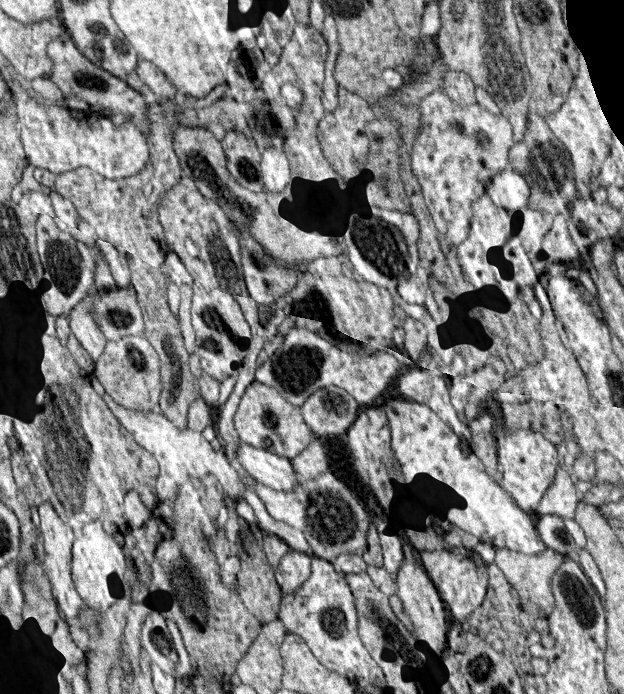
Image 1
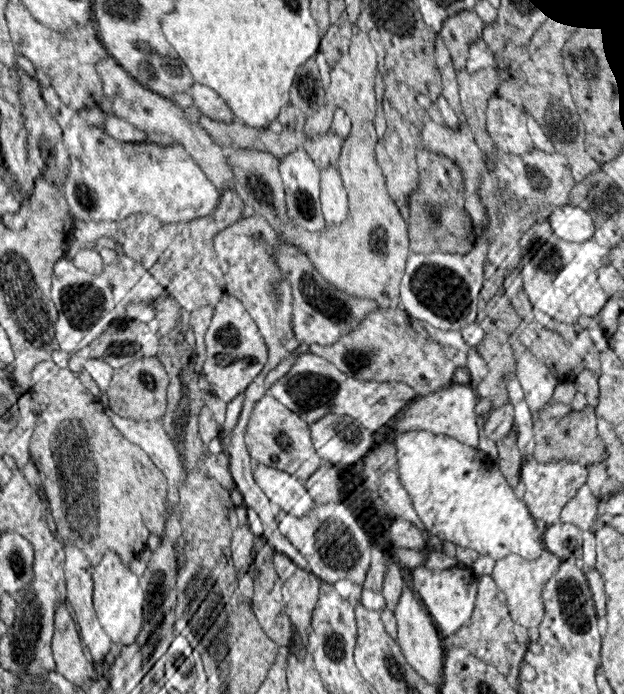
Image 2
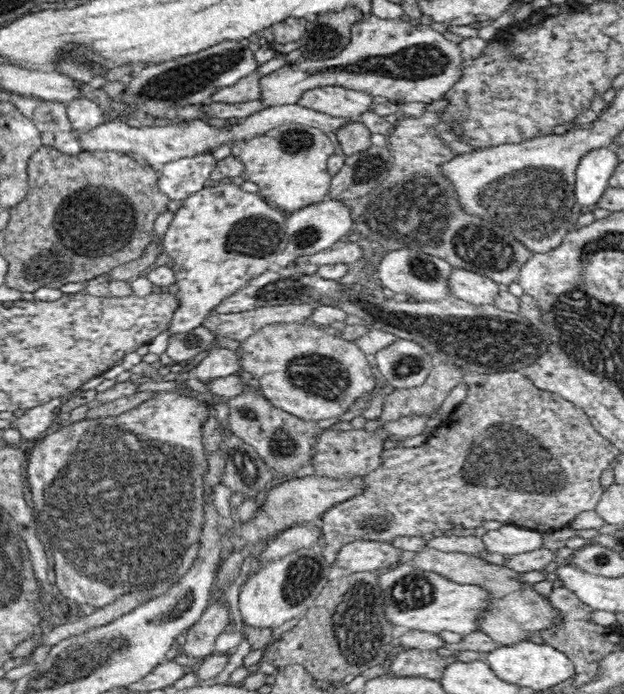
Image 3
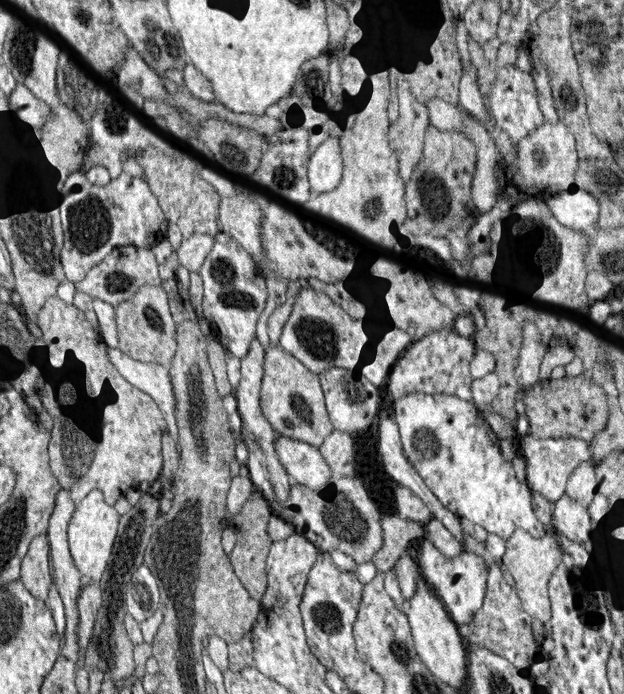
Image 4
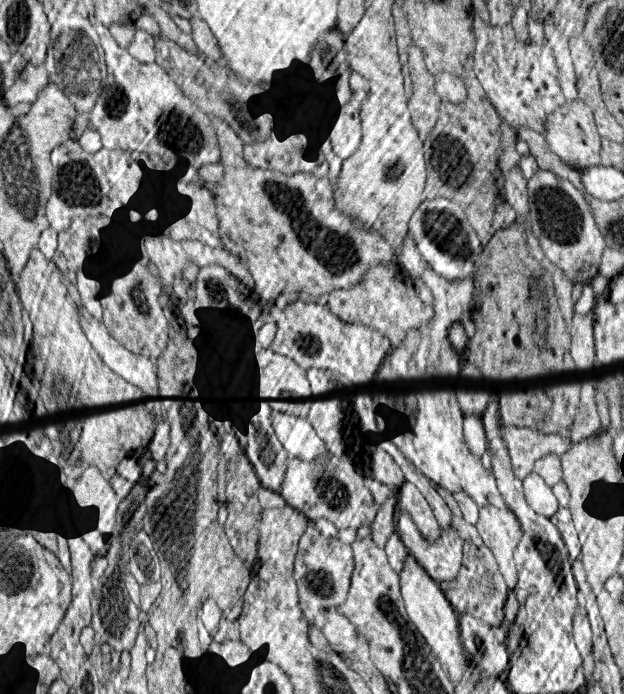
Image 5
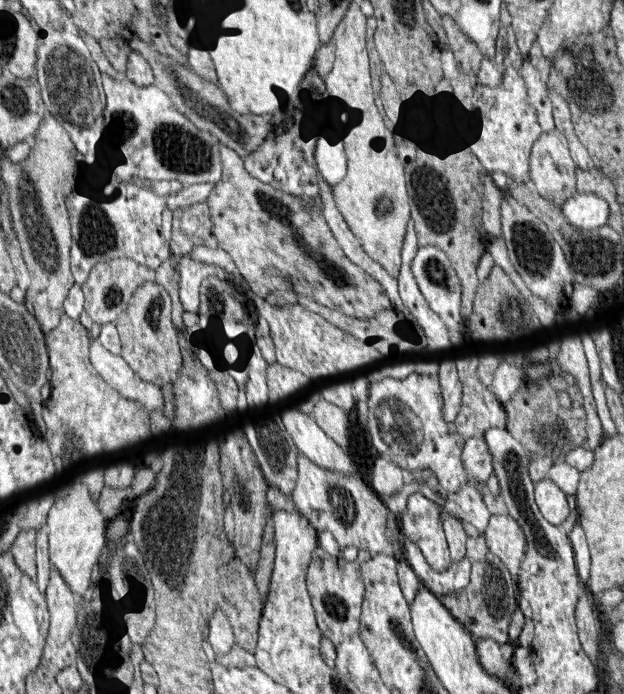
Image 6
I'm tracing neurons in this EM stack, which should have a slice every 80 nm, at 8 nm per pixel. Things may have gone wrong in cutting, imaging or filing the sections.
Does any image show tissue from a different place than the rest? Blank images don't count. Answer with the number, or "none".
3

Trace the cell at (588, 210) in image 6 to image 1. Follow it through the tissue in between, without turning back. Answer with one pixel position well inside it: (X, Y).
(509, 190)

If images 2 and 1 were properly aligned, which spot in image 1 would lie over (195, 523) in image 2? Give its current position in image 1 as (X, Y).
(181, 504)

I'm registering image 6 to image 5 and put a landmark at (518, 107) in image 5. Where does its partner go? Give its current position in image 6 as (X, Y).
(495, 143)

